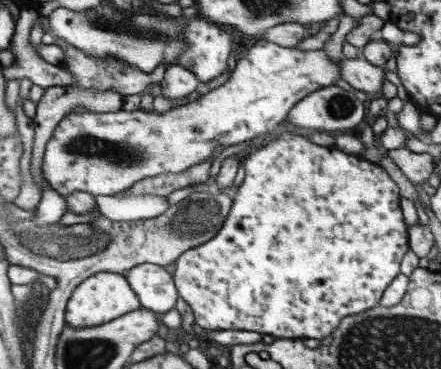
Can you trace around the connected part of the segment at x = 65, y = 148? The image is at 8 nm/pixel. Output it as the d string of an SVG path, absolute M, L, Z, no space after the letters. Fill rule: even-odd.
M259 39L250 49L247 49L246 54L242 58L236 61L234 70L231 71L229 78L223 84L215 89L204 89L204 92L199 94L198 97L194 98L191 102L182 103L163 114L137 109L130 112L119 110L117 112L92 113L85 111L84 113L71 113L67 115L57 125L51 140L46 144L41 167L42 174L52 189L55 189L55 191L59 192L63 197L67 197L67 195L71 195L77 191L85 192L95 197L112 196L123 193L125 190L131 188L135 182L141 182L143 179L156 177L163 173L180 173L182 170L188 169L189 166L204 161L212 153L212 150L219 145L223 145L225 148L227 146L233 146L233 144L239 144L239 142L243 142L244 140L255 138L259 136L259 134L271 132L279 122L288 116L289 109L291 109L298 100L301 100L314 90L333 85L335 80L340 78L338 66L340 66L340 64L337 61L331 61L323 49L300 50L296 47L287 48L279 46L278 44L273 44L271 41Z

